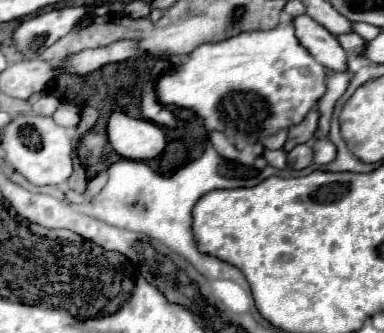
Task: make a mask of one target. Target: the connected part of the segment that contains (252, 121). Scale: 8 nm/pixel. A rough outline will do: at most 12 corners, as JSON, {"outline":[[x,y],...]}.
{"outline":[[292,22],[198,46],[166,106],[246,142],[302,122],[328,70]]}

